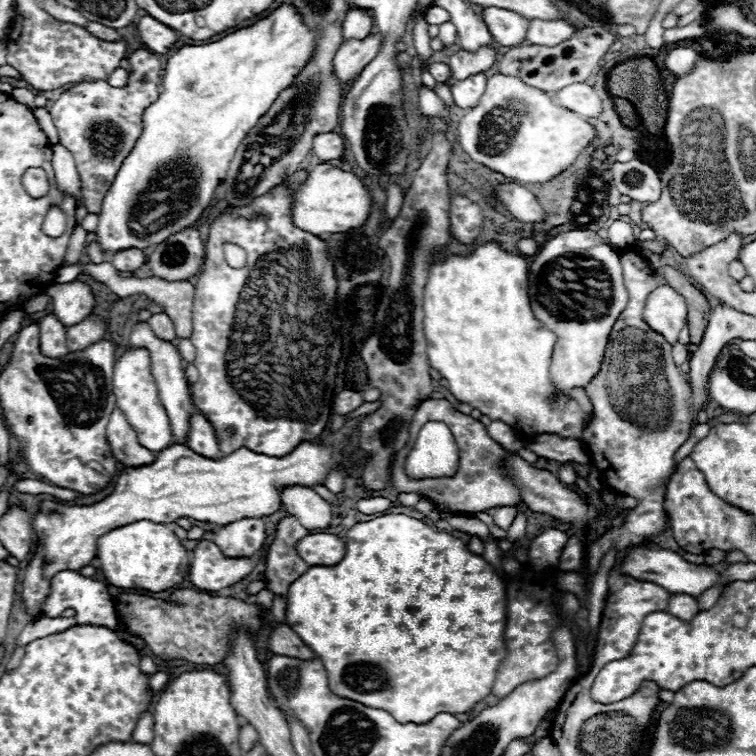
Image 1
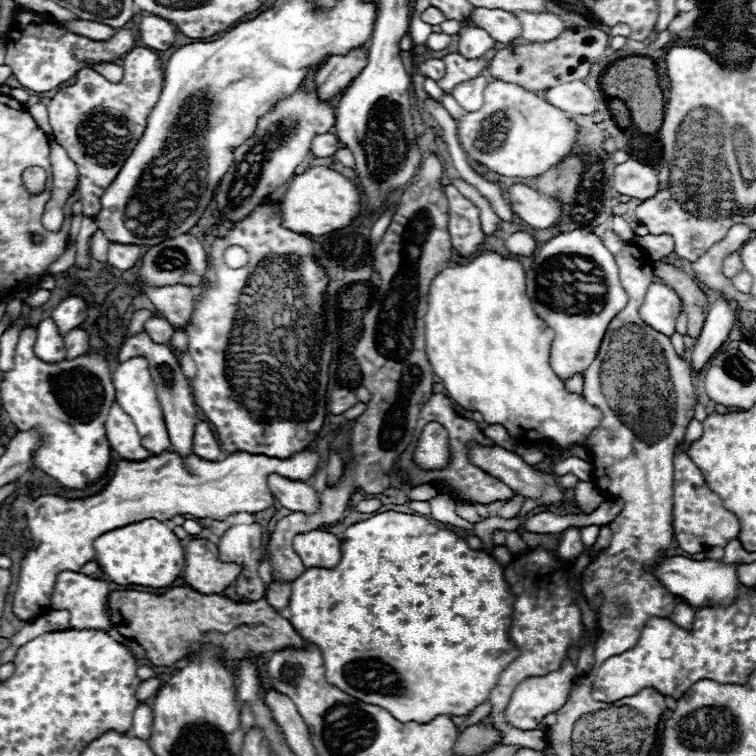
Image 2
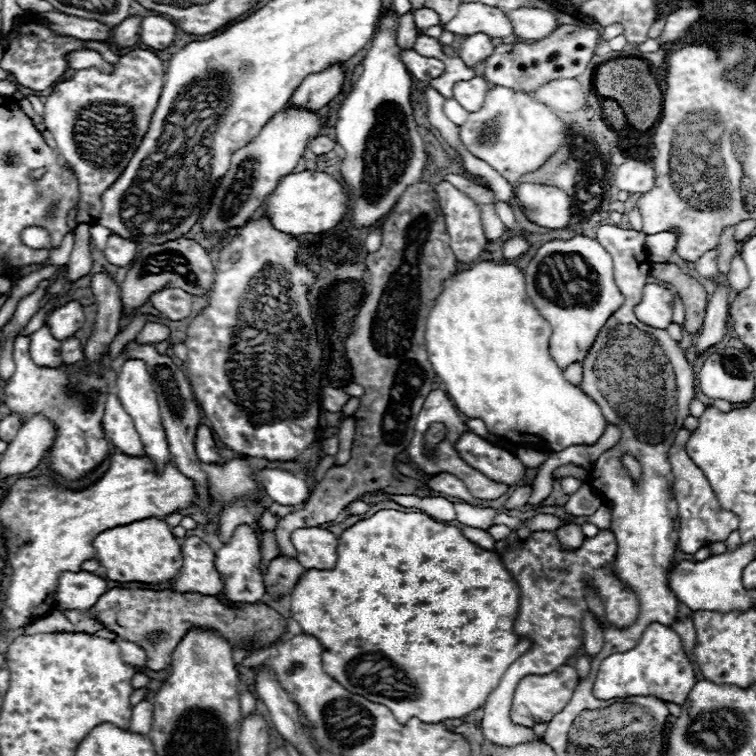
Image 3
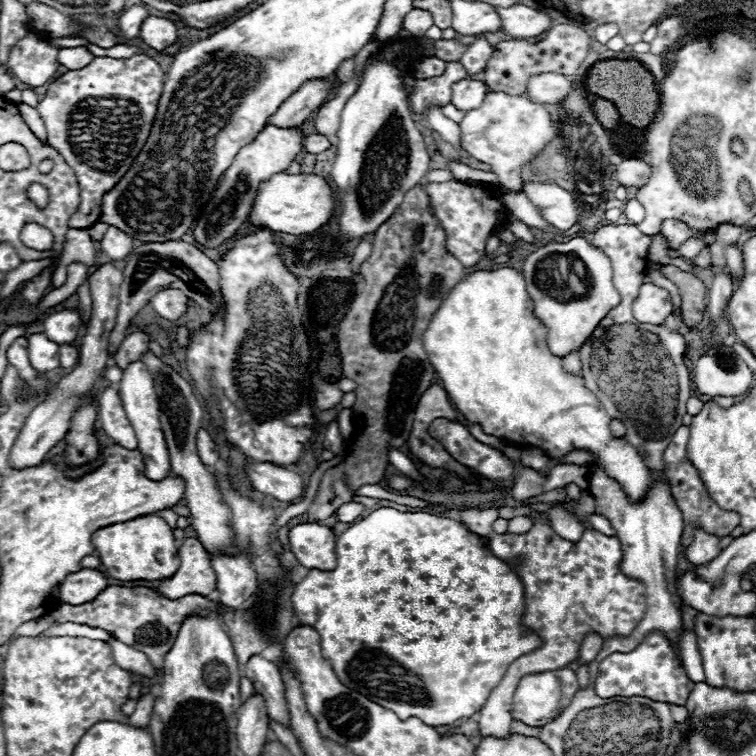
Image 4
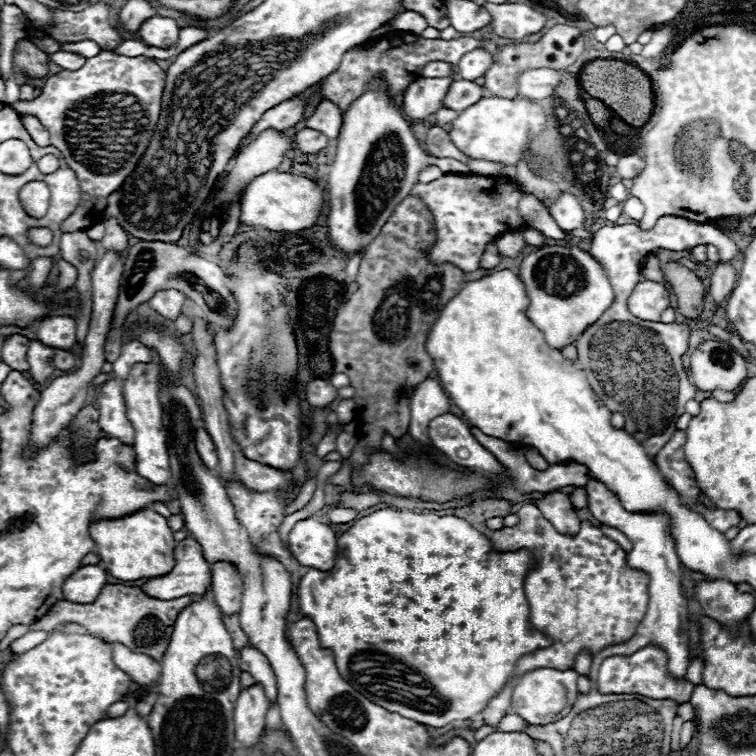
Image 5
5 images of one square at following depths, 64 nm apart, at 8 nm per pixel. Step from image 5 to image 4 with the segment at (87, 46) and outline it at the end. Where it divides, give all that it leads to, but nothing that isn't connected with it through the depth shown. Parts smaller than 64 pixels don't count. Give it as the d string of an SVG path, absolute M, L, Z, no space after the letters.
M118 44L114 48L98 48L98 46L88 46L88 50L96 56L110 56L110 58L128 58L136 52L142 52L138 46L130 46L130 44Z

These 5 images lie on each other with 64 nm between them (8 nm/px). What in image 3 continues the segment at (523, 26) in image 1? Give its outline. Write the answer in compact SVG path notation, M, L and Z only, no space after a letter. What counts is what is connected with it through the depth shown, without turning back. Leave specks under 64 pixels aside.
M474 2L462 4L458 14L448 24L444 24L444 30L460 36L468 36L472 32L484 32L492 38L514 36L512 22L504 10Z

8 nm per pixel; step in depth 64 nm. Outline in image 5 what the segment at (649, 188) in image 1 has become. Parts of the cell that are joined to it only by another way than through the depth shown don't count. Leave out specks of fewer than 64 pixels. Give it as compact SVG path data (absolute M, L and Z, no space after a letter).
M636 154L622 156L620 162L616 164L616 170L618 170L622 180L634 180L644 170L644 160L640 156L636 156Z

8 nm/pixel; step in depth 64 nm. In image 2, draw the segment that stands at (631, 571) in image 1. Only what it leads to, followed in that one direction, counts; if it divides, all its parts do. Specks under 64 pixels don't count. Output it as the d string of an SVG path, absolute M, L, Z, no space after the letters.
M664 556L664 558L660 558L660 562L656 564L656 568L652 572L664 584L664 588L668 592L684 598L686 602L690 602L696 608L700 608L706 600L710 600L712 606L716 606L716 604L728 606L728 604L732 604L732 600L736 600L736 584L738 584L736 566L738 564L724 566L722 562L714 562L714 560L696 562L696 560L688 560L682 556Z

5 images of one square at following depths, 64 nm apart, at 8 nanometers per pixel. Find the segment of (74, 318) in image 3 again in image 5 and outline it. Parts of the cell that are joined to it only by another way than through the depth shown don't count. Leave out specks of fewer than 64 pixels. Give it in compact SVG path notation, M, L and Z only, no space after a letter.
M52 316L40 324L38 340L52 344L54 348L74 348L76 344L76 320L72 316Z

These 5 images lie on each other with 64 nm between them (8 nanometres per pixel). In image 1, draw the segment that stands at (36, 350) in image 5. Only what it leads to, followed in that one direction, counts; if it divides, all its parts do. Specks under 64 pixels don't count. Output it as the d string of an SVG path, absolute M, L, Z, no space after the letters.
M50 312L40 322L40 350L46 356L64 356L66 348L66 326Z

